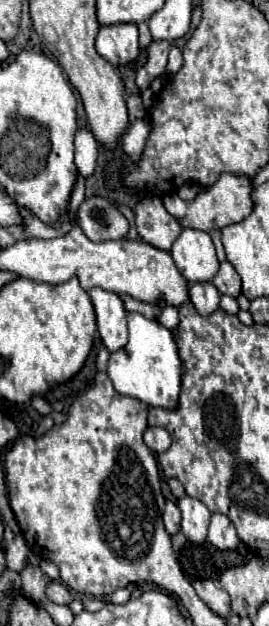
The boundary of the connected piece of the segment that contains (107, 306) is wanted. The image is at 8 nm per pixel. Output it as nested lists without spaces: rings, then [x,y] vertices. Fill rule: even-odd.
[[[94,287],[88,291],[98,317],[98,333],[108,351],[118,351],[128,341],[126,309],[118,293]]]

